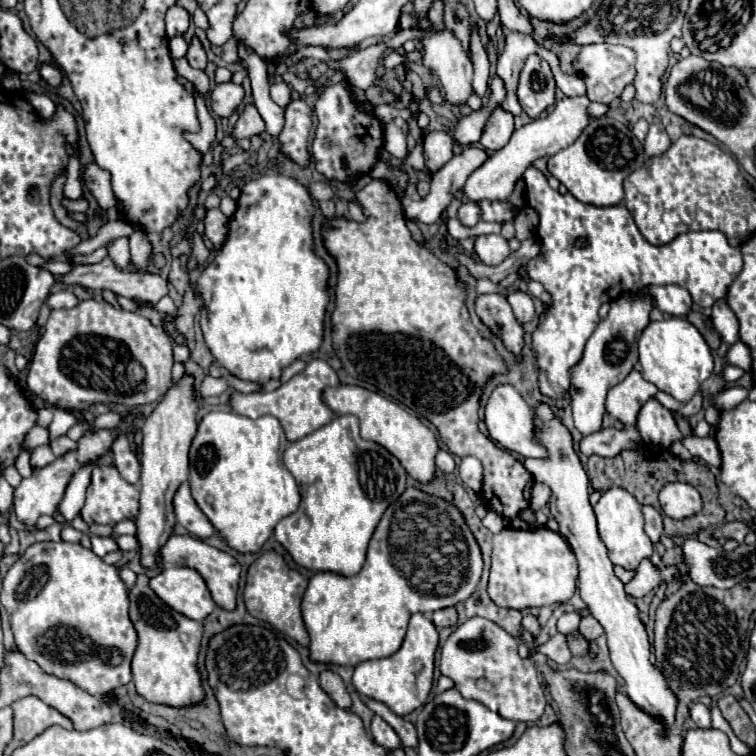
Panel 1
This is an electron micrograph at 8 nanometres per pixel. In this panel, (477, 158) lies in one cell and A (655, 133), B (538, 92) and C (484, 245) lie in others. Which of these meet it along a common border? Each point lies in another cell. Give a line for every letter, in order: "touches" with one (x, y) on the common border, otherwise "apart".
A: apart
B: apart
C: apart

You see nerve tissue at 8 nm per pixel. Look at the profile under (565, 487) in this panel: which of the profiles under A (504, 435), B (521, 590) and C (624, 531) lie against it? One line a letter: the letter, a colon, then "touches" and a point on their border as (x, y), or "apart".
A: touches (538, 442)
B: touches (575, 557)
C: touches (601, 538)

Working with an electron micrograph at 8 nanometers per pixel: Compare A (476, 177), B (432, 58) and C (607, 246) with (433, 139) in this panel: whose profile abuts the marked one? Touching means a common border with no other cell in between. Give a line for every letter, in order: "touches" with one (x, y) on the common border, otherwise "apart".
A: apart
B: apart
C: apart

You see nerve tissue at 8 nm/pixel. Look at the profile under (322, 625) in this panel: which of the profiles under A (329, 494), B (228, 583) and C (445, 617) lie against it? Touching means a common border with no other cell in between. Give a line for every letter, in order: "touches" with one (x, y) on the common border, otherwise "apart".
A: touches (367, 546)
B: apart
C: touches (441, 608)

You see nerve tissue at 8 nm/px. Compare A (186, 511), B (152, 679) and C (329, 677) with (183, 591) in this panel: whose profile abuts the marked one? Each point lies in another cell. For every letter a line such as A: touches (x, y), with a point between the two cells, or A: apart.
A: apart
B: touches (169, 605)
C: apart

